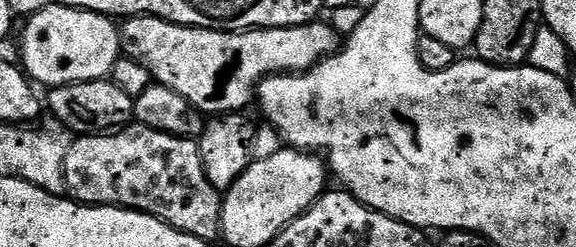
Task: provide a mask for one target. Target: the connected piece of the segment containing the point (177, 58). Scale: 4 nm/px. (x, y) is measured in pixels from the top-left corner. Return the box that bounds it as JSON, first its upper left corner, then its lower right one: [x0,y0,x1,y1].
[121,16,341,116]

